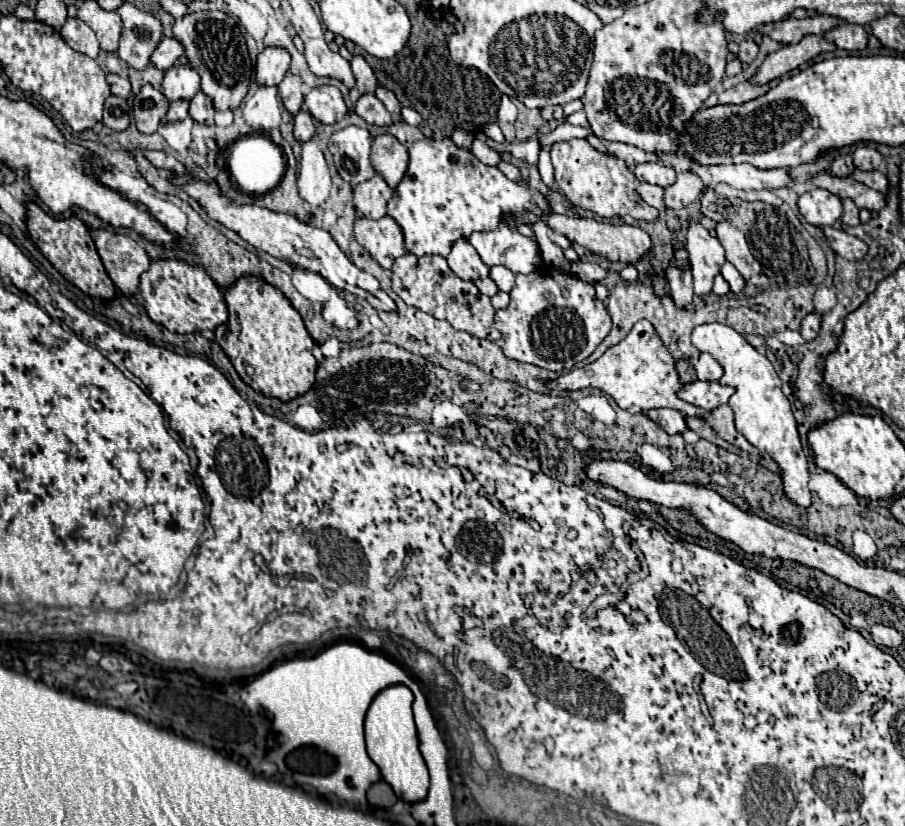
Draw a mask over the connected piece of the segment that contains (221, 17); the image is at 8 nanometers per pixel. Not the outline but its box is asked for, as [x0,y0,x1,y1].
[173,11,251,111]

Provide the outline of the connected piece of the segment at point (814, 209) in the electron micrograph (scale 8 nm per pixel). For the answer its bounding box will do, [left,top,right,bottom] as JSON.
[797,189,843,227]

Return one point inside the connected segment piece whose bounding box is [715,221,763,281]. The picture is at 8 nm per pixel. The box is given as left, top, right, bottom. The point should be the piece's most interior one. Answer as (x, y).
(733, 241)

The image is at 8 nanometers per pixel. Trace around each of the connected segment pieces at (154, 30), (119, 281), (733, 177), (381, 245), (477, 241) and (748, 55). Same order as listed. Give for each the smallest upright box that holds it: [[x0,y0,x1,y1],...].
[[117,3,163,69],[95,229,151,297],[685,159,793,189],[355,215,407,269],[467,225,543,273],[739,37,757,63]]

